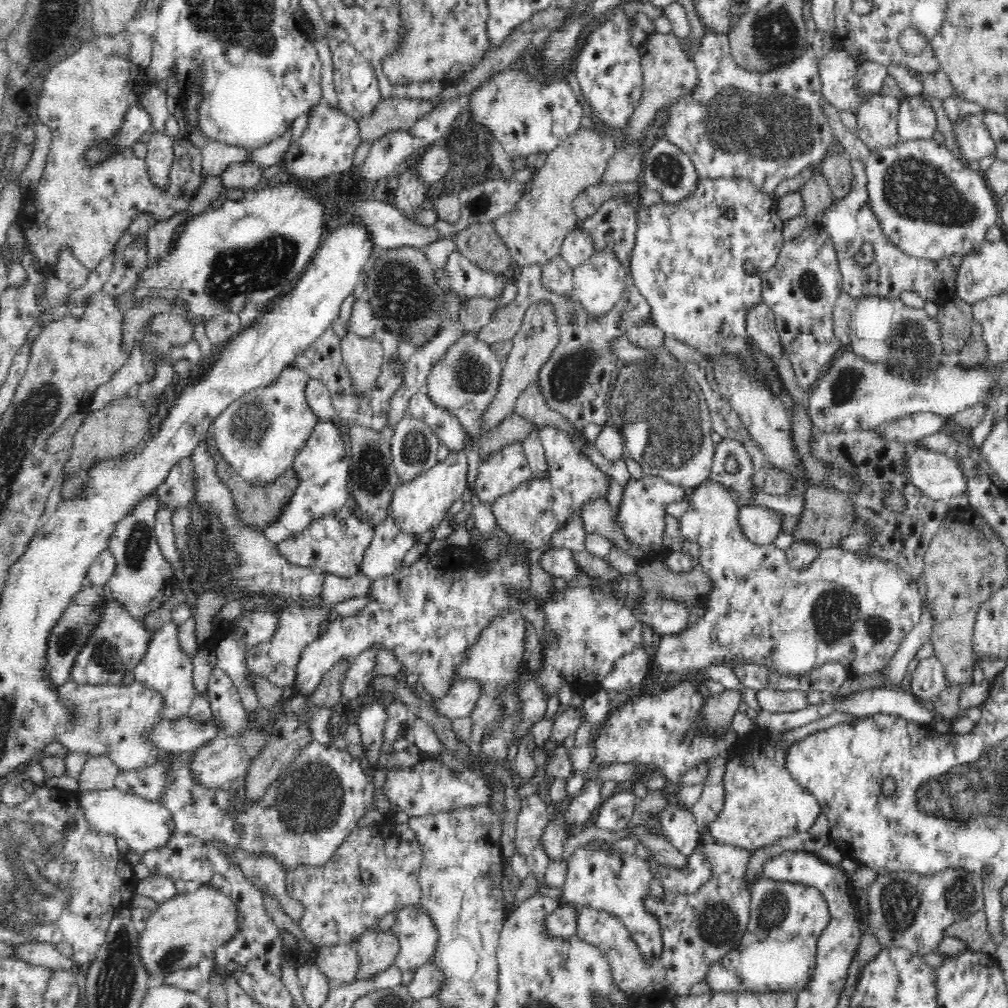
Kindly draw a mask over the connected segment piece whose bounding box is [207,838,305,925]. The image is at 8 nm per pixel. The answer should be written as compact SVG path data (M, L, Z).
M210 838L230 867L240 871L252 885L259 888L266 895L276 899L282 910L296 923L301 925L305 909L296 900L293 900L286 888L287 873L272 856L257 856L245 853L226 844L221 838Z

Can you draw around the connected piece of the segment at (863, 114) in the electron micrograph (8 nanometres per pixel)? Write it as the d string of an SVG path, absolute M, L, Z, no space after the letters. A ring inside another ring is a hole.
M890 94L874 95L864 99L854 110L856 136L871 151L894 145L900 140L900 98Z

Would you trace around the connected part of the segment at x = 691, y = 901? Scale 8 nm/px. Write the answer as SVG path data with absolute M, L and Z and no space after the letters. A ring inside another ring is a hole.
M702 833L699 845L703 852L707 854L709 861L713 864L713 873L697 893L693 895L670 895L665 893L664 902L657 902L651 897L646 900L647 913L655 919L656 927L659 928L663 948L660 954L647 958L642 953L640 945L632 939L631 934L622 925L618 918L612 917L606 912L600 912L589 907L574 905L562 898L556 901L556 907L569 908L575 914L575 938L578 938L585 944L590 944L594 950L598 950L602 957L606 957L609 965L611 978L616 981L618 989L622 991L627 998L631 998L631 1005L655 1005L663 1002L669 1002L676 994L694 995L705 997L711 995L713 988L710 987L710 969L718 963L718 960L733 950L743 938L747 930L751 910L751 889L746 888L742 883L742 876L746 870L753 851L734 845L723 845L714 842L712 837Z

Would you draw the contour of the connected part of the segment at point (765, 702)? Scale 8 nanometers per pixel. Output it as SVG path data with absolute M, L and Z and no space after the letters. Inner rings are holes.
M762 689L756 693L760 709L772 712L797 712L807 708L807 694L800 690Z

